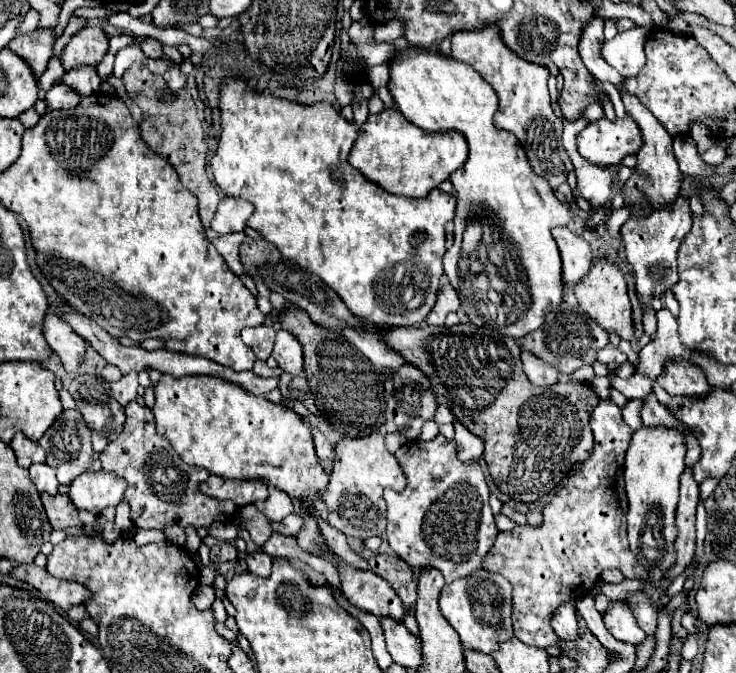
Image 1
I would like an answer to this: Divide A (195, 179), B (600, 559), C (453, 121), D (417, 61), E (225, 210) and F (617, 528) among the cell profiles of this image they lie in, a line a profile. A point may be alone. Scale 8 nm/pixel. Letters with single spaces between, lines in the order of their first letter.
A
B F
C D
E

